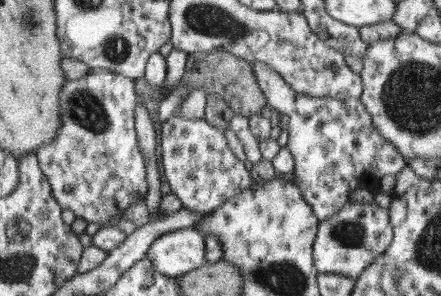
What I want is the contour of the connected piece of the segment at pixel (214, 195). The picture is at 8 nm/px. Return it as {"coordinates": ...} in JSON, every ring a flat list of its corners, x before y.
{"coordinates":[[171,116,164,121,161,128,162,139,162,167,164,167,165,181,170,183,171,193,177,195,183,207,198,213,212,213,217,207,226,203,228,199,248,189,253,179,251,172,246,169,244,162,238,160,226,143,225,132,209,125,209,119,190,120]]}

